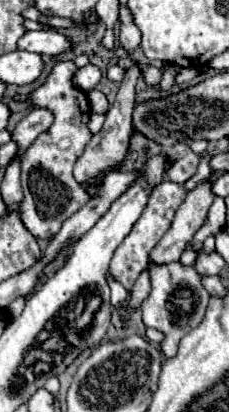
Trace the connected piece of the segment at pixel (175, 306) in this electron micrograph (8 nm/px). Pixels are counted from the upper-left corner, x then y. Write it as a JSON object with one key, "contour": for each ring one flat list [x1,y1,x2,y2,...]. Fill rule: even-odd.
{"contour":[[177,261,169,265,153,265,151,267,151,295,143,303,143,323,145,327,153,327,165,335,161,341,161,353,165,357,173,357,177,353,177,345,185,333,195,329,207,309,209,293,201,285,201,277,195,267,183,267]]}

